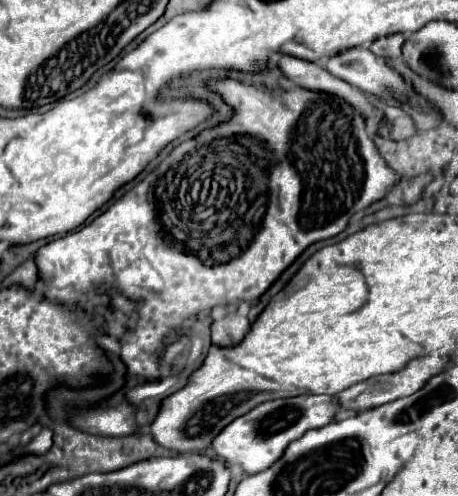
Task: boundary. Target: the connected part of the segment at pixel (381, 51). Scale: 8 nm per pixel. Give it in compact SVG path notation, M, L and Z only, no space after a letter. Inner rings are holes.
M388 34L376 38L370 44L370 50L380 58L400 58L400 46L404 44L404 34Z

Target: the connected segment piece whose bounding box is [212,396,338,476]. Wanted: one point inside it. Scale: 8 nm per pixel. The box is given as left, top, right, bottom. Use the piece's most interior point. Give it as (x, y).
(255, 441)

